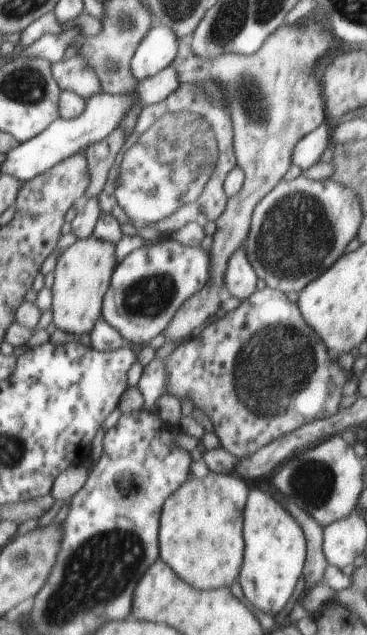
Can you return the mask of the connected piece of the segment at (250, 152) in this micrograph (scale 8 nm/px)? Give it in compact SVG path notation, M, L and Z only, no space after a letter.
M313 23L313 29L311 29L311 25L287 25L280 28L267 41L267 44L263 45L262 49L250 56L243 56L241 53L227 53L209 60L201 60L193 55L187 40L178 38L177 47L177 55L170 65L175 67L175 73L180 82L201 83L206 80L214 80L219 82L226 91L228 109L225 111L229 113L233 127L232 149L236 167L243 171L244 181L239 192L227 199L223 212L215 221L216 231L213 234L213 242L209 250L211 253L210 284L202 291L195 293L178 309L162 333L165 342L186 340L206 323L209 316L215 314L224 294L227 263L231 255L243 247L243 243L246 242L251 228L251 217L254 217L254 210L259 205L259 201L267 193L270 193L275 185L284 181L283 177L287 177L287 173L291 173L293 147L322 122L329 123L328 118L324 115L326 113L326 97L324 96L322 76L332 57L331 53L335 53L335 35L331 29L325 29L321 23Z

